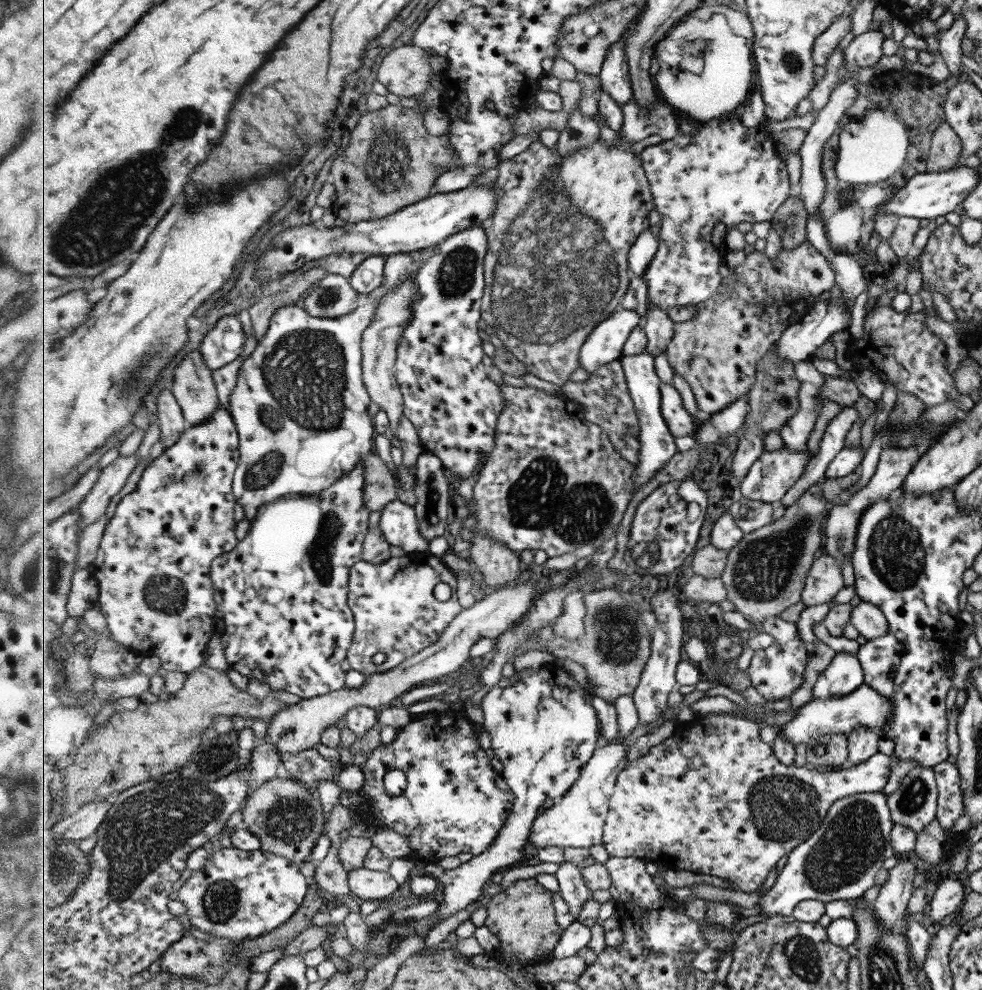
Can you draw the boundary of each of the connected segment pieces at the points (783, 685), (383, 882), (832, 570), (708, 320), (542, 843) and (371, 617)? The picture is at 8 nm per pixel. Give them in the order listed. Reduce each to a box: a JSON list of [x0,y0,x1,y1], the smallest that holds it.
[[750,615,811,701],[349,868,400,901],[801,554,844,606],[669,240,837,416],[530,743,628,850],[349,551,465,676]]

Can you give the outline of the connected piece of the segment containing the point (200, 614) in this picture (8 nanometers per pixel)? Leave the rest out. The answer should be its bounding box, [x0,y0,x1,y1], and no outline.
[89,407,241,674]

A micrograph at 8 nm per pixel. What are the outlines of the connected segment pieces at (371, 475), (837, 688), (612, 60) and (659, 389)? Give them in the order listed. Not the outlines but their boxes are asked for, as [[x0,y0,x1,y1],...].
[[366,450,398,512],[811,652,864,699],[600,6,648,107],[621,350,679,491]]

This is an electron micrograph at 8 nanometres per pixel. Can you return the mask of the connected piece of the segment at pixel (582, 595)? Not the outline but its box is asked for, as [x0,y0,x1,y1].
[552,591,588,640]

